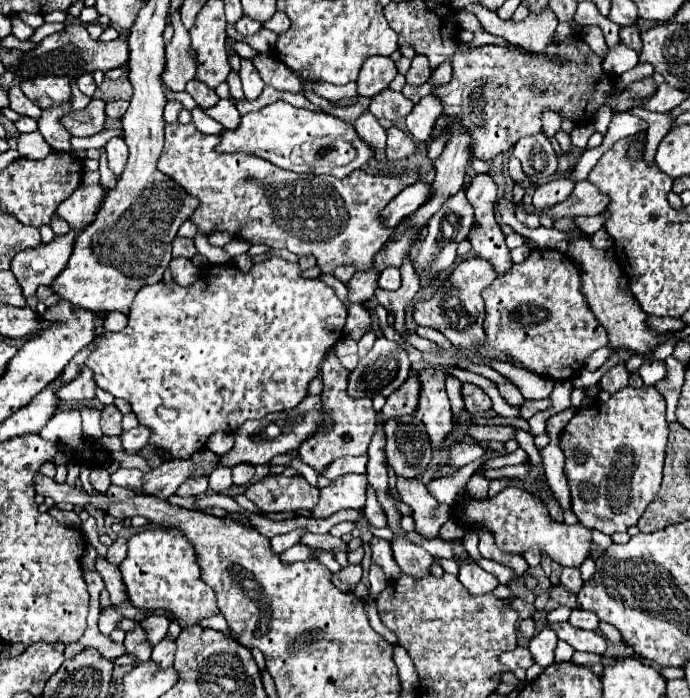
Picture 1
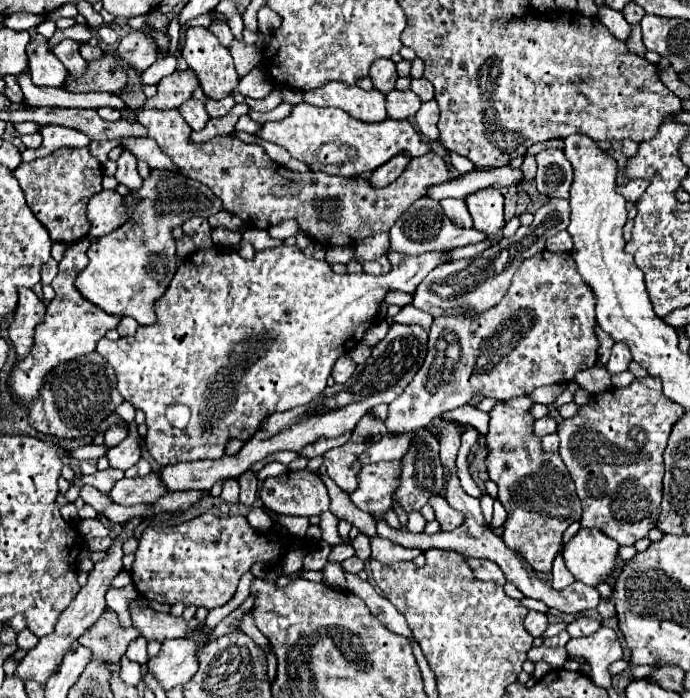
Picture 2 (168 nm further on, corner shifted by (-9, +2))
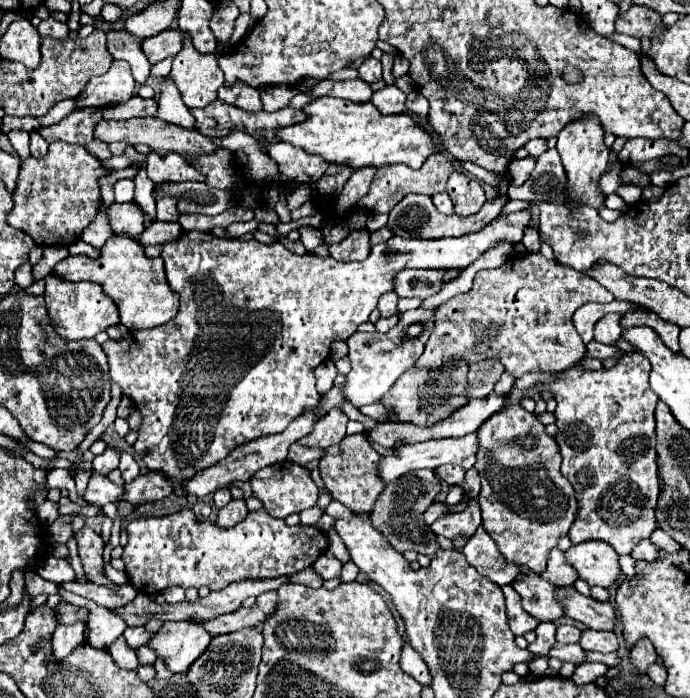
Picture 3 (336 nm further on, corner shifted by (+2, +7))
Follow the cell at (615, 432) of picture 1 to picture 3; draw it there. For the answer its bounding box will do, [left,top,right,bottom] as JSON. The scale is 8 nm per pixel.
[515,351,657,555]

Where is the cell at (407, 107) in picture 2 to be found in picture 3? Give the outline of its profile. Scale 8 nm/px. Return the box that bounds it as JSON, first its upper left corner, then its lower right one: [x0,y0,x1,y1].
[371,85,405,115]

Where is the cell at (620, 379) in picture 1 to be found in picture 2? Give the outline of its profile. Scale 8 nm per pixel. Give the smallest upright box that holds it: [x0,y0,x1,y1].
[606,344,632,374]

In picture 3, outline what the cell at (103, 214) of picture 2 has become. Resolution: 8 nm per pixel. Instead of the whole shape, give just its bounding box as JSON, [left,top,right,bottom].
[107,201,145,237]

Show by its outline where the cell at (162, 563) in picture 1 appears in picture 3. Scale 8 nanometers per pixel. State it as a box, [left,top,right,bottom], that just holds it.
[121,509,327,595]

